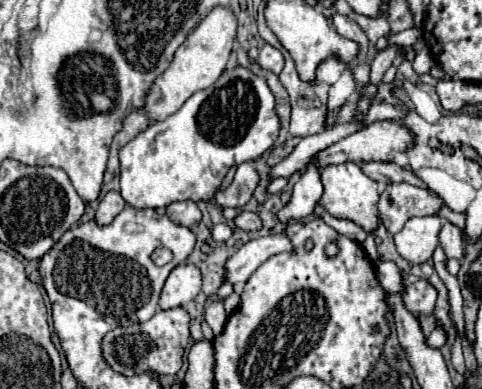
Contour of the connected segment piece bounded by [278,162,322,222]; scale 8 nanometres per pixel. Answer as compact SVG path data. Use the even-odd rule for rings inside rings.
M312 162L306 172L302 172L300 180L294 184L292 200L278 212L280 222L288 222L290 218L300 220L302 216L310 216L322 196L322 182L320 182L320 166Z

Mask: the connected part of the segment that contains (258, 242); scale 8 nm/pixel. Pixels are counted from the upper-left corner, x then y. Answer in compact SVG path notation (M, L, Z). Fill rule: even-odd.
M282 234L250 240L228 258L228 264L224 264L224 282L230 282L234 288L240 288L254 274L254 270L270 256L278 252L292 252L293 249L290 240Z

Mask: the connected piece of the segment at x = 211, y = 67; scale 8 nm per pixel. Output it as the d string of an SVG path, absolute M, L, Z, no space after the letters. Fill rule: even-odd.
M216 6L190 32L190 36L184 40L184 44L180 44L180 48L176 50L176 54L172 58L172 64L150 84L150 88L146 92L146 100L144 100L144 112L148 112L148 118L152 122L164 120L164 116L170 116L172 112L176 112L186 102L186 98L190 98L194 92L212 86L226 68L234 38L236 38L234 14L228 8Z

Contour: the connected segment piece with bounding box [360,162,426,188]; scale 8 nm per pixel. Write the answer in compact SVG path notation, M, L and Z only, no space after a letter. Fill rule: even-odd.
M362 162L360 168L362 168L370 178L374 178L376 182L388 184L388 182L400 182L400 180L402 180L402 182L408 182L408 184L426 188L426 184L420 182L410 170L404 170L404 168L400 168L398 164L394 164L394 162Z

